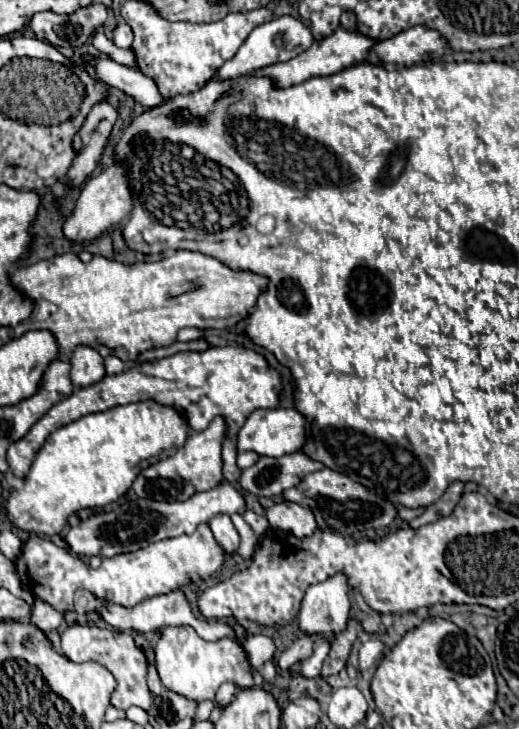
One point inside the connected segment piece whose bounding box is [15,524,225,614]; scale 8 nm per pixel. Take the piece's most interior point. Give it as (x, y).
(54, 573)

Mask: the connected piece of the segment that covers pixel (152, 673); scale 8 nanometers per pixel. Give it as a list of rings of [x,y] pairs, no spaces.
[[[149,659],[148,662],[148,674],[147,674],[147,684],[150,691],[159,696],[159,692],[163,690],[163,684],[161,684],[161,680],[159,680],[159,675],[156,669],[156,665],[152,663]]]

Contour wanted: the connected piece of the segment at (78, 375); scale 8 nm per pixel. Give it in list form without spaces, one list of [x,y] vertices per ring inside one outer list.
[[[77,346],[73,350],[69,362],[71,362],[71,382],[77,388],[91,386],[105,376],[103,358],[91,346]]]

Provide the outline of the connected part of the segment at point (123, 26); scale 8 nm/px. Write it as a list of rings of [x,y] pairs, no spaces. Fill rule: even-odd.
[[[121,22],[115,32],[113,32],[113,42],[119,46],[119,48],[131,48],[131,42],[133,42],[133,34],[131,34],[131,26],[127,26],[127,22]]]

